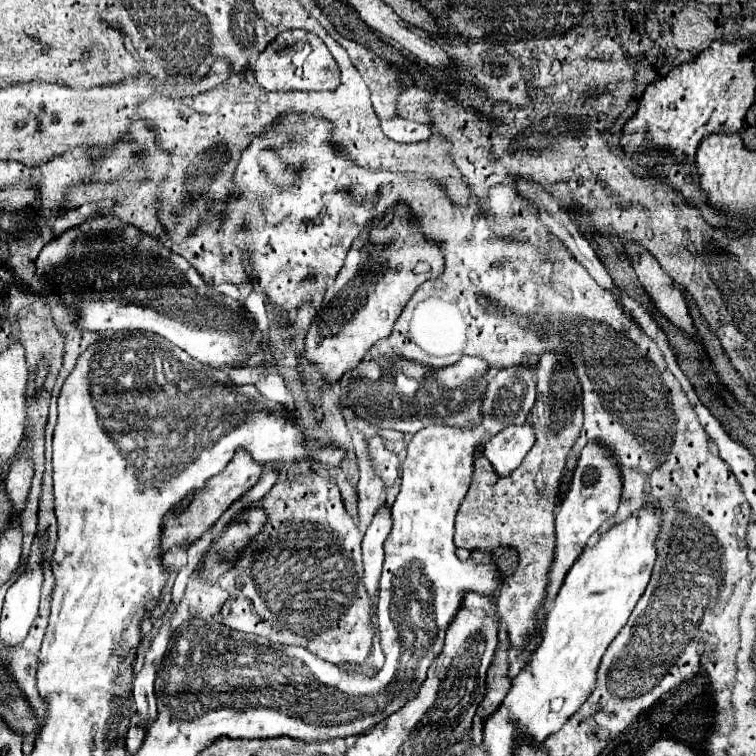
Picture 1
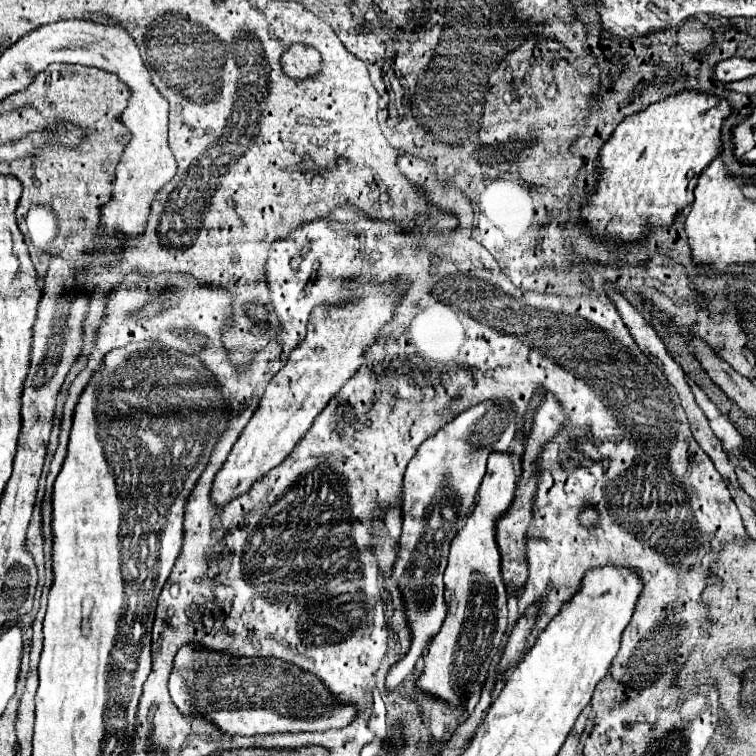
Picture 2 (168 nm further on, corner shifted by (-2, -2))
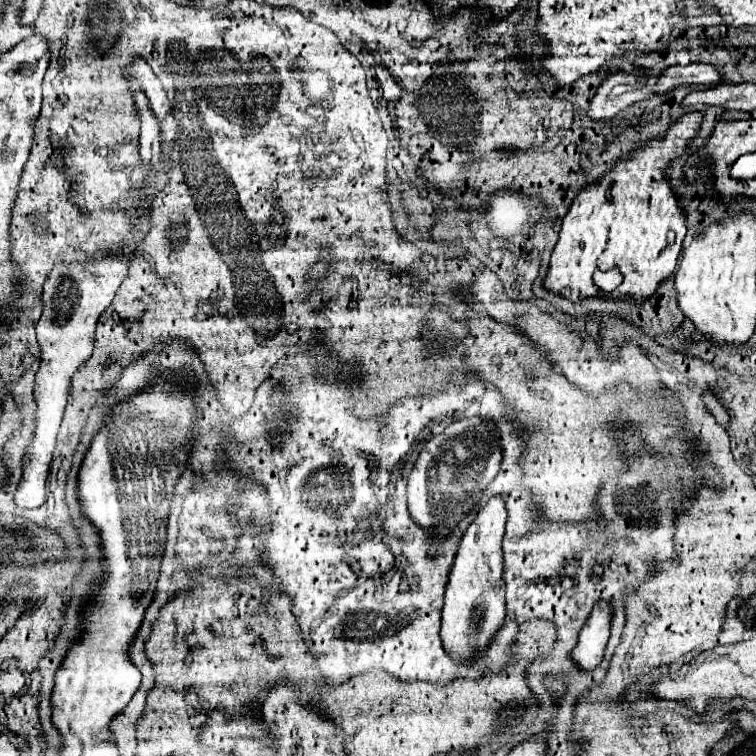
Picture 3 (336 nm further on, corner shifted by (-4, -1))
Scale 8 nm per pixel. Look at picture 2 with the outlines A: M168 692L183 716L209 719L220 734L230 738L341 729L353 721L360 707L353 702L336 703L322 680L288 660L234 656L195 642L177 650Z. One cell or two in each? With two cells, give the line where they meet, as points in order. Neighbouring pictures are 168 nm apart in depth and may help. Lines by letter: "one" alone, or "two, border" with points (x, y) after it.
A: one

